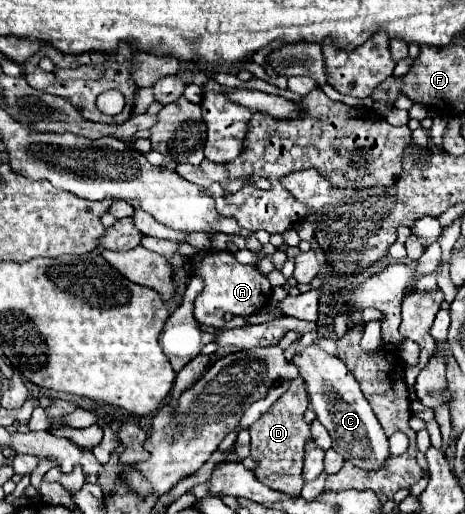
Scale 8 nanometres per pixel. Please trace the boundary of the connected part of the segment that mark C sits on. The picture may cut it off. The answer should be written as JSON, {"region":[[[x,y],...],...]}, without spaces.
{"region":[[[308,345],[302,355],[294,357],[292,363],[300,369],[300,377],[306,381],[312,409],[316,411],[320,423],[328,429],[332,437],[332,447],[352,465],[376,471],[384,467],[384,461],[390,457],[388,437],[378,423],[376,415],[370,409],[370,403],[364,399],[358,383],[348,373],[346,365],[334,355],[324,353],[318,345]]]}

